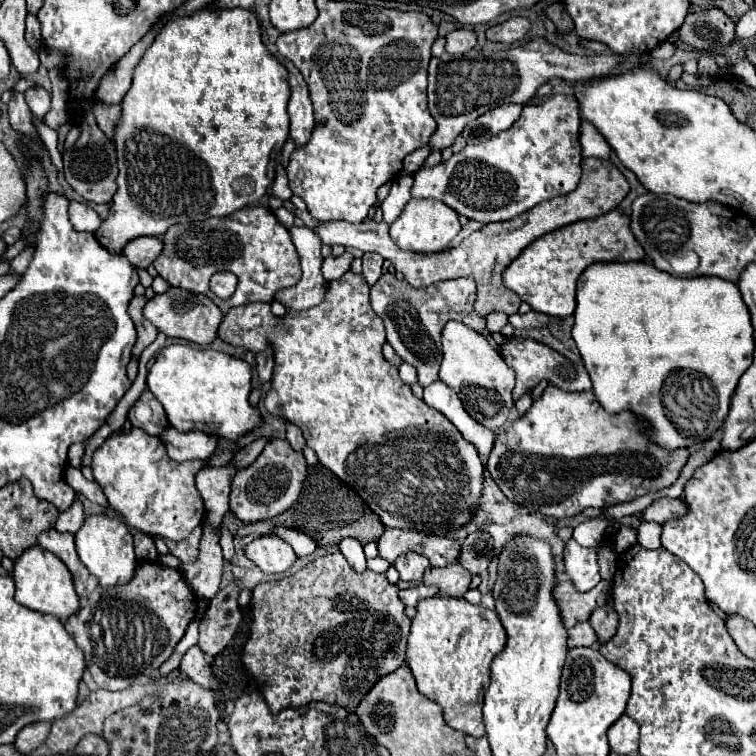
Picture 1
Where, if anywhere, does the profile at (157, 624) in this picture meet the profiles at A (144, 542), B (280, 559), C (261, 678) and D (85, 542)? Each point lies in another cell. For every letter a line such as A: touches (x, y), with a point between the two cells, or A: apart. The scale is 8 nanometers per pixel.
A: touches (146, 561)
B: apart
C: apart
D: touches (95, 576)

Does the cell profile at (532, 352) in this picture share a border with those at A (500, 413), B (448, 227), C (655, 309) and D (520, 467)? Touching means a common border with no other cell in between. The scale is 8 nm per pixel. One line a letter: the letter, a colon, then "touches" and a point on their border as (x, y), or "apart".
A: touches (513, 370)
B: apart
C: touches (588, 375)
D: touches (569, 391)

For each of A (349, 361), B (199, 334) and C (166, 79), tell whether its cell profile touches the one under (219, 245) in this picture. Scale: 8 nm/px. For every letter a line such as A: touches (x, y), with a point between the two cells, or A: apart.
A: touches (256, 301)
B: touches (203, 294)
C: touches (206, 218)

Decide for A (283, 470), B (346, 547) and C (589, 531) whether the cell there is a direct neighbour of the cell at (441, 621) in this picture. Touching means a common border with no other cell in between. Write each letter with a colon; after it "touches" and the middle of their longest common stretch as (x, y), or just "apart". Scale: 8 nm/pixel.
A: apart
B: apart
C: apart

